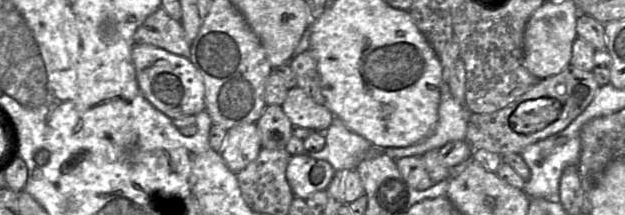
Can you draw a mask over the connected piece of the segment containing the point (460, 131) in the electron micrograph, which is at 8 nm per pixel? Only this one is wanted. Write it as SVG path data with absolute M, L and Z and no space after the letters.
M441 79L441 102L438 121L433 132L424 140L408 147L389 147L383 152L397 160L401 157L422 156L427 151L439 149L448 142L466 140L467 124L472 113L452 96L449 86Z

